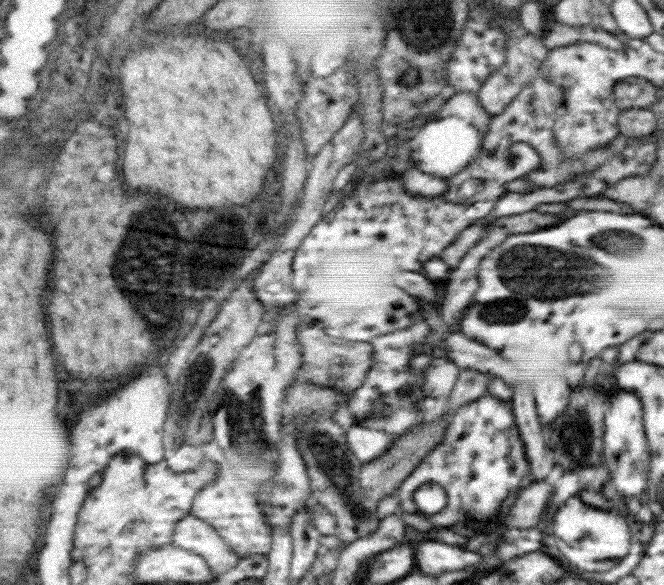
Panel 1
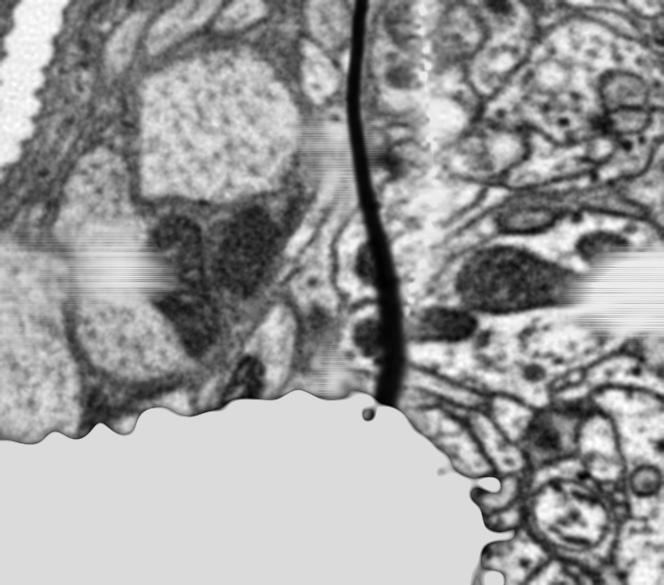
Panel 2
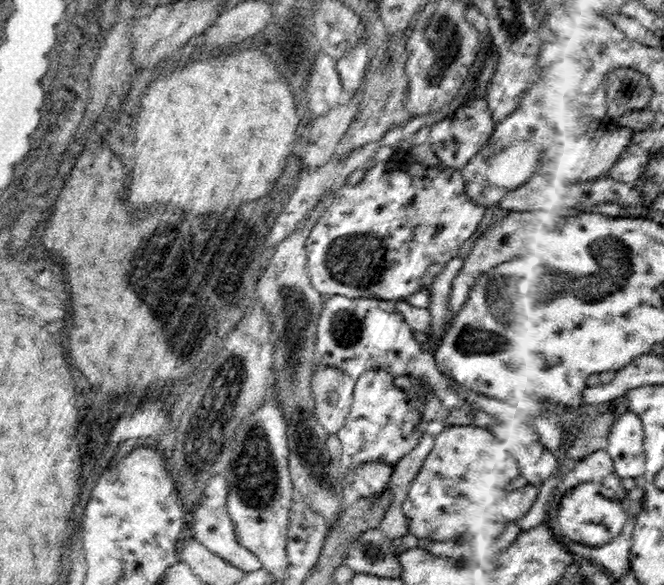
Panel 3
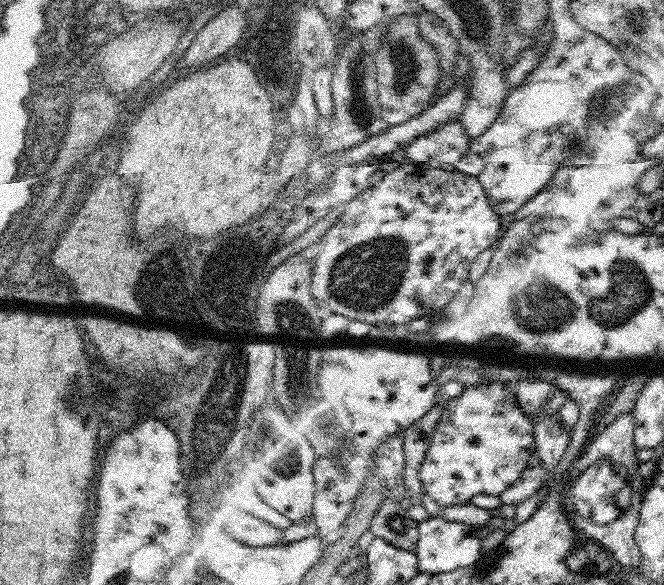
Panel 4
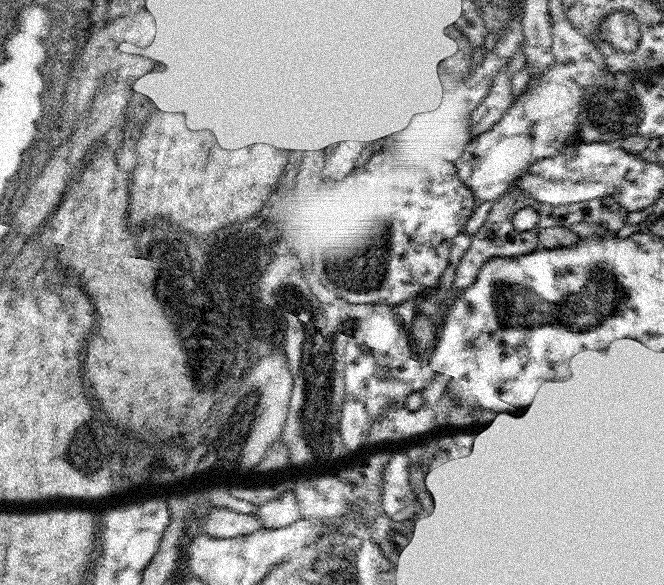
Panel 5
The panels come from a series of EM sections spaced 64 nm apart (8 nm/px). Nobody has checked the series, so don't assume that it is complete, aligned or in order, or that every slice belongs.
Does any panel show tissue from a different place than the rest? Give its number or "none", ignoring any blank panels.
none

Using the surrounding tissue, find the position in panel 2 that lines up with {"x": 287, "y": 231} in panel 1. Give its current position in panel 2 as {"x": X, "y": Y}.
{"x": 321, "y": 213}

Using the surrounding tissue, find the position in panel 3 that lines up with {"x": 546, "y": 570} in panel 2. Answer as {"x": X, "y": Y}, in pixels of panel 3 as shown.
{"x": 564, "y": 572}

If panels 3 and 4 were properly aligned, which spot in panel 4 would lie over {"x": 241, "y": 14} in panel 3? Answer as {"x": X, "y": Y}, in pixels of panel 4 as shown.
{"x": 228, "y": 18}

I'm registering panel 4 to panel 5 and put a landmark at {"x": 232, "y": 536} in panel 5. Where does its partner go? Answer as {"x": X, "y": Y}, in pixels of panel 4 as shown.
{"x": 265, "y": 544}

